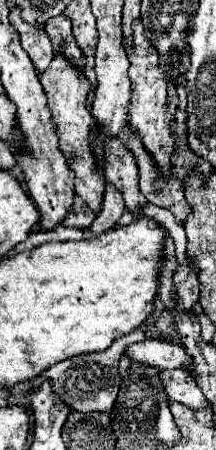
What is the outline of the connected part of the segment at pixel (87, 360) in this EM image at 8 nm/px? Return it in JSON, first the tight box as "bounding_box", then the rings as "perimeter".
{"bounding_box":[30,328,146,413],"perimeter":[[[138,328],[120,339],[116,339],[106,351],[100,351],[100,353],[86,353],[86,355],[76,355],[76,357],[70,357],[62,363],[56,363],[54,367],[50,367],[48,371],[44,371],[42,375],[34,377],[30,381],[30,387],[36,389],[40,387],[46,379],[52,381],[52,391],[54,395],[58,395],[62,399],[62,403],[70,405],[72,411],[80,411],[80,413],[94,413],[94,411],[100,411],[100,413],[108,413],[118,397],[118,387],[120,387],[120,375],[118,375],[118,361],[124,353],[124,349],[130,345],[130,343],[137,343],[144,341],[146,335],[142,333],[142,329]]]}

